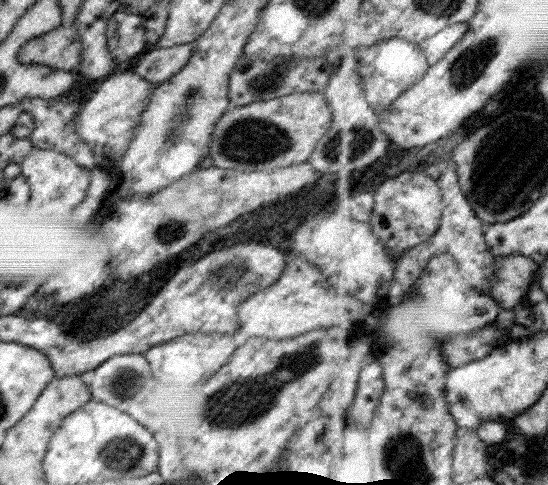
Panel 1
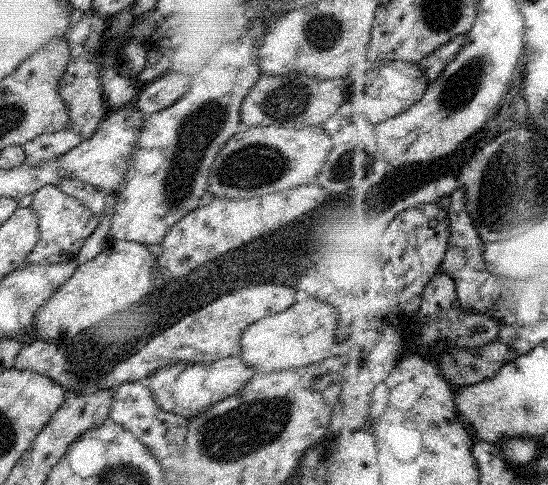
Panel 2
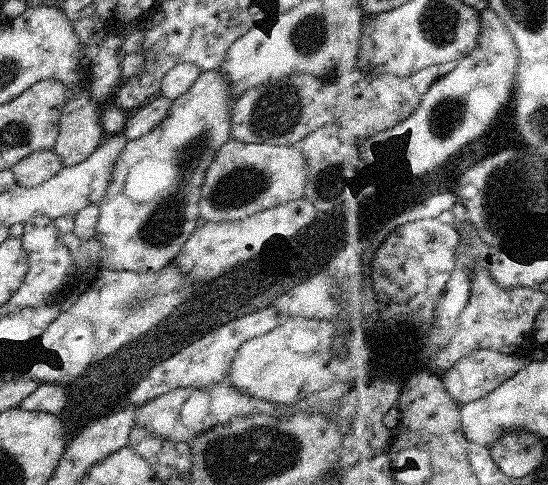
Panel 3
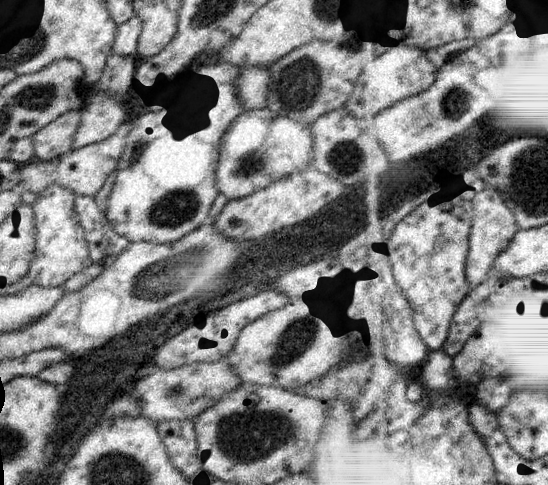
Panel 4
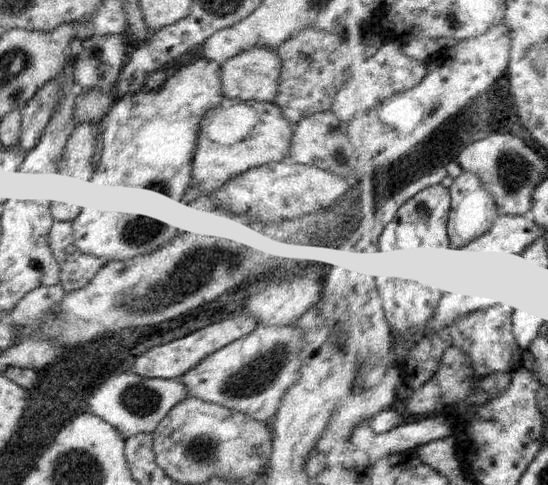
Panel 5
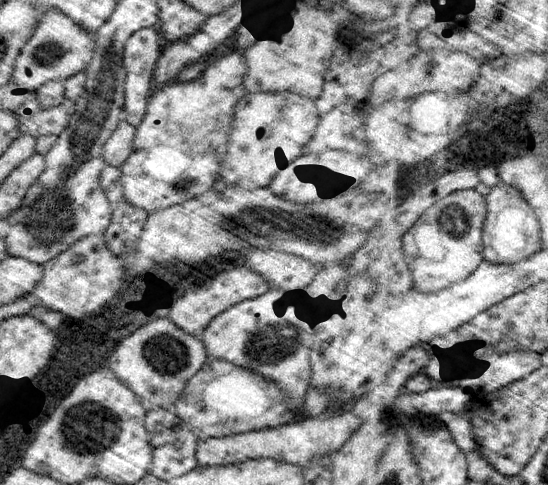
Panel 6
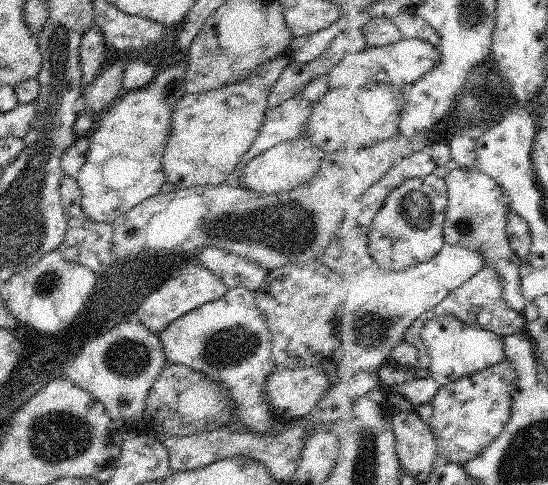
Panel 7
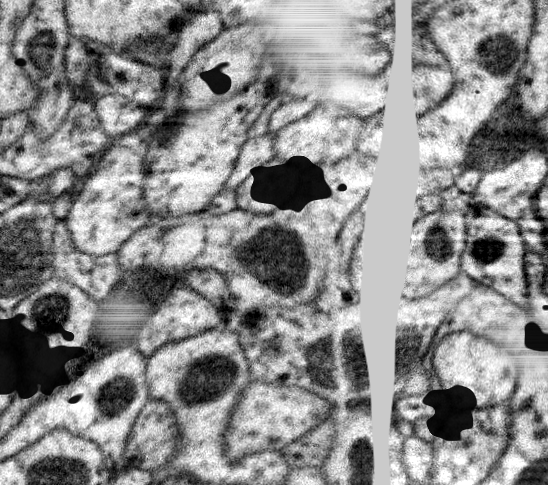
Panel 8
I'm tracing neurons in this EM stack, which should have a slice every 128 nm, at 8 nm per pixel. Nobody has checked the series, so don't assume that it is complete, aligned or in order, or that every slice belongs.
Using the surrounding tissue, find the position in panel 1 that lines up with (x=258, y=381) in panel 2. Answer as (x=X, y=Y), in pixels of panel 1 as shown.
(x=245, y=358)

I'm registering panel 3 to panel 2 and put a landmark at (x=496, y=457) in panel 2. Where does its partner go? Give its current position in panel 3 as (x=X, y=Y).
(x=498, y=469)

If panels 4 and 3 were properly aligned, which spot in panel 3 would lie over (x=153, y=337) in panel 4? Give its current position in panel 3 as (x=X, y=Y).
(x=135, y=364)

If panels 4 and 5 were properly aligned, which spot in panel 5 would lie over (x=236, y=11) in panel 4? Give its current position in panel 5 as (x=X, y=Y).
(x=236, y=4)

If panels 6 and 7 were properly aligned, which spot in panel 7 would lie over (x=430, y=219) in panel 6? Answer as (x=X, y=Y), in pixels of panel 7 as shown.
(x=391, y=207)

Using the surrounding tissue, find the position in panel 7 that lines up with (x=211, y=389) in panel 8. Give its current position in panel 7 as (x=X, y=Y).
(x=223, y=359)

